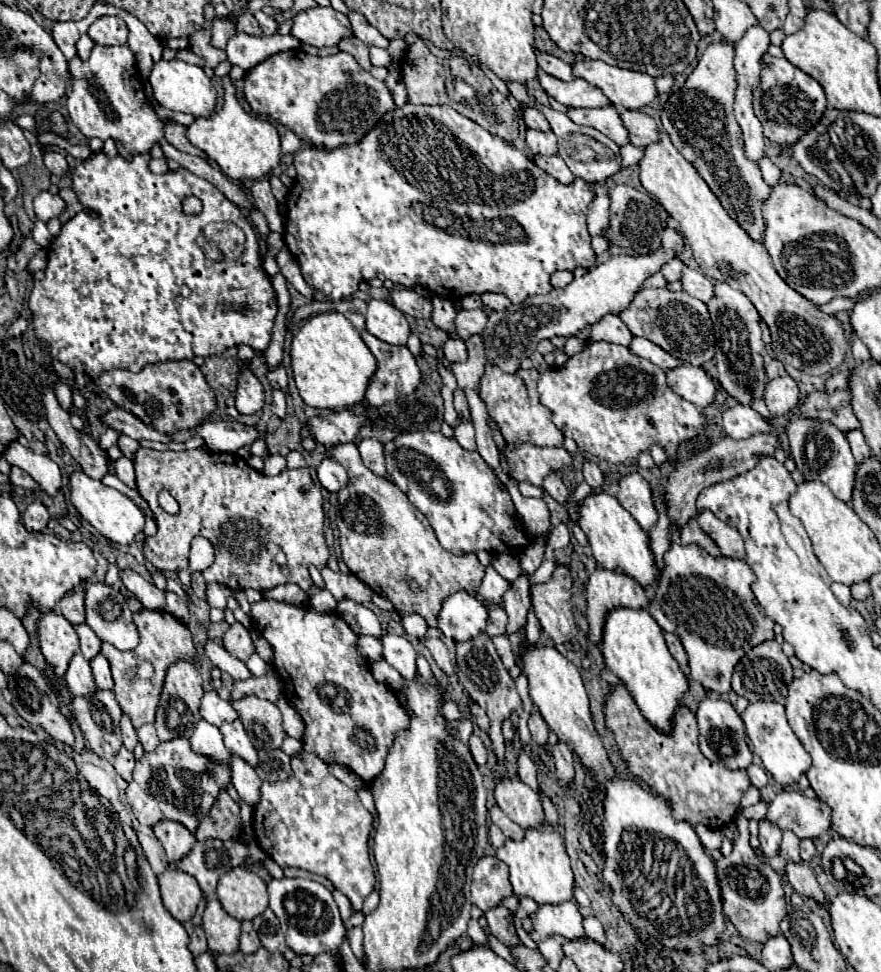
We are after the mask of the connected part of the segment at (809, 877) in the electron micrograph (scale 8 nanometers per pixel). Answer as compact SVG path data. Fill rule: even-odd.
M789 863L787 869L785 869L785 875L789 879L789 883L793 885L793 889L799 893L799 895L805 895L805 897L811 897L815 899L819 905L827 905L825 901L825 893L821 891L813 871L809 867L803 867L803 865L793 865Z

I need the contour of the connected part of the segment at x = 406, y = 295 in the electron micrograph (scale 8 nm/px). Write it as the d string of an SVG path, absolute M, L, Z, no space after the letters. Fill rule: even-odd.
M393 289L391 291L391 303L401 313L411 315L415 319L431 319L431 313L433 313L431 299L415 293L413 289Z

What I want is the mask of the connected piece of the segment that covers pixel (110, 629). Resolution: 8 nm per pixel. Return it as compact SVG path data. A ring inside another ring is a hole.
M105 583L87 585L85 609L87 625L99 635L101 641L115 645L121 651L137 647L137 627L131 619L131 611L125 603L125 597L117 589Z

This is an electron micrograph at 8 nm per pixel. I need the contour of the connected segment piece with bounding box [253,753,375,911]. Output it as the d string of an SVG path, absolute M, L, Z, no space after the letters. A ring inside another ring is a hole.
M303 753L301 757L291 757L291 767L293 775L287 781L263 783L261 787L261 801L253 811L253 829L257 843L279 867L299 867L327 877L343 895L349 897L353 911L359 911L363 899L375 887L375 875L369 861L369 833L373 829L373 817L363 807L357 791L335 779L317 755Z

